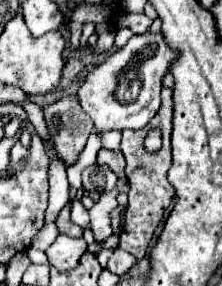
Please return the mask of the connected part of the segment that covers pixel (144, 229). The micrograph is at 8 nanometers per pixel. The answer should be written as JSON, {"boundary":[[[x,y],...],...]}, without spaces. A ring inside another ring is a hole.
{"boundary":[[[163,87],[161,91],[161,109],[159,113],[149,121],[147,127],[133,131],[133,129],[125,129],[123,131],[123,139],[121,139],[121,151],[127,157],[127,179],[129,179],[129,205],[125,209],[125,225],[121,231],[121,243],[119,247],[123,251],[129,251],[133,257],[143,259],[147,253],[147,247],[151,243],[151,237],[159,225],[159,221],[163,219],[165,209],[171,205],[173,197],[175,197],[175,187],[167,181],[167,171],[171,167],[171,121],[173,121],[173,89]],[[153,127],[161,127],[163,129],[163,149],[159,153],[147,153],[143,147],[143,139],[147,135],[149,129]]]}

